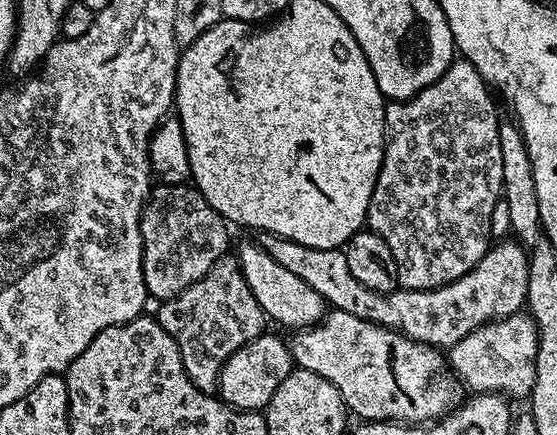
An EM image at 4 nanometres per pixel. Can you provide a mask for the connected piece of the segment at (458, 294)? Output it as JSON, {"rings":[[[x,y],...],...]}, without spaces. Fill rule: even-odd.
{"rings":[[[261,233],[258,241],[266,253],[282,264],[282,268],[306,280],[306,284],[310,284],[310,288],[314,288],[331,309],[350,312],[350,316],[358,316],[388,330],[397,330],[415,342],[437,348],[450,348],[458,344],[462,336],[470,336],[470,332],[487,322],[521,313],[528,300],[529,251],[516,240],[497,241],[474,269],[450,284],[433,290],[397,288],[388,294],[374,292],[366,288],[366,284],[358,284],[358,280],[350,276],[343,249],[306,248],[306,244],[286,240],[277,234]]]}

